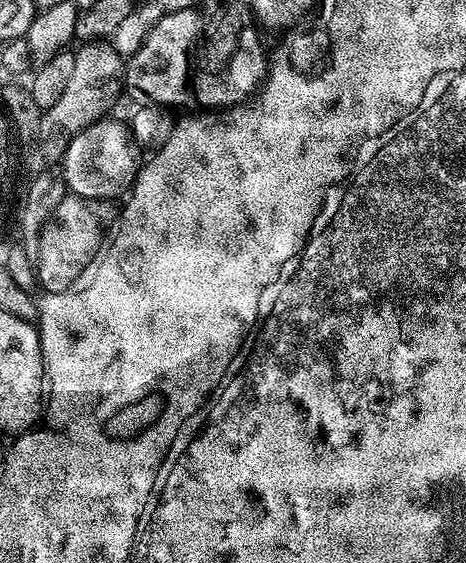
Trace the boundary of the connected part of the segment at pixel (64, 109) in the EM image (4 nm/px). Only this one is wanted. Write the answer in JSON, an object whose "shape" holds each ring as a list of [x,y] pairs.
{"shape":[[[87,41],[81,47],[75,51],[73,74],[65,93],[61,93],[60,99],[43,113],[43,118],[51,123],[51,127],[63,127],[63,131],[67,131],[66,137],[70,139],[104,118],[103,91],[107,91],[108,104],[114,105],[121,94],[119,83],[121,87],[125,75],[124,56],[115,51],[113,42]]]}

